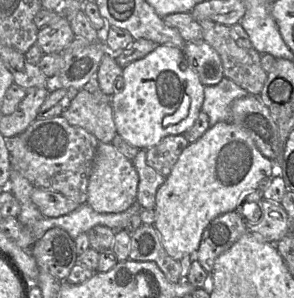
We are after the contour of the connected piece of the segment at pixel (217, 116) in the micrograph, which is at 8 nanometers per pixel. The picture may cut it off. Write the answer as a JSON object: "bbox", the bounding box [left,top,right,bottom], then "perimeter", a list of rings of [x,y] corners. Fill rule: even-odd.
{"bbox":[202,77,250,127],"perimeter":[[[227,77],[217,85],[204,86],[202,111],[209,118],[210,127],[218,122],[232,122],[231,103],[250,93]]]}

